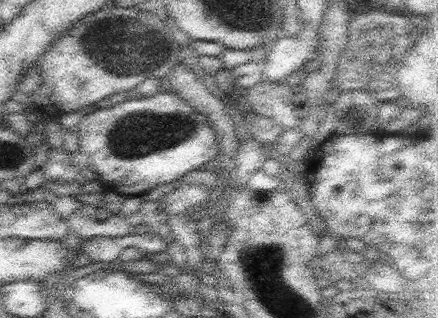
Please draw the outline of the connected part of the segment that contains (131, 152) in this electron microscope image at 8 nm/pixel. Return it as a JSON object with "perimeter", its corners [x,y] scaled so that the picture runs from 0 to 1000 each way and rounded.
{"perimeter":[[[395,286],[320,311],[299,308],[249,340],[226,340],[185,371],[178,412],[183,478],[208,494],[226,547],[226,569],[244,597],[260,597],[285,619],[340,607],[372,575],[404,572],[422,547],[468,525],[502,481],[502,450],[475,384],[429,318]]]}

